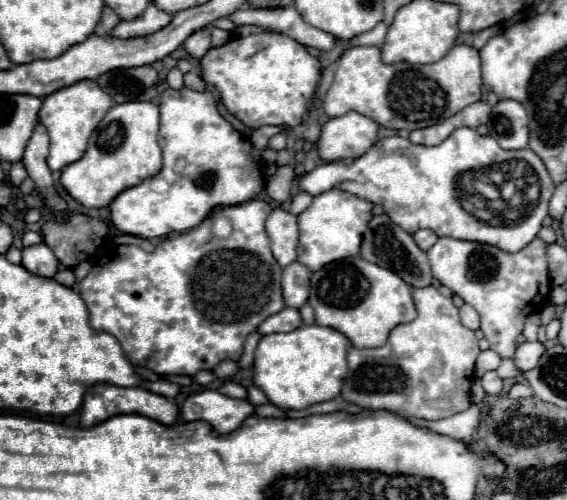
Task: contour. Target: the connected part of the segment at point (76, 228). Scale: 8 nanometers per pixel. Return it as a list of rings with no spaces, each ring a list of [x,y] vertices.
[[[71,214],[67,220],[49,220],[43,226],[45,244],[55,252],[57,260],[73,268],[87,260],[107,238],[107,224],[83,214]]]

